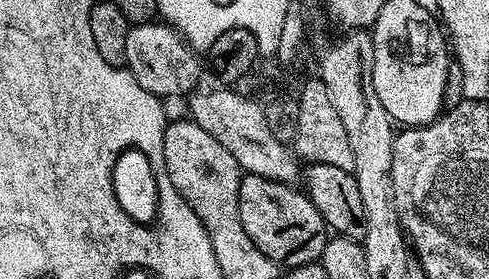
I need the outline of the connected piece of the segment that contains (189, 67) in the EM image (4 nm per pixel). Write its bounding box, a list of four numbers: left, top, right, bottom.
[125,21,199,100]

